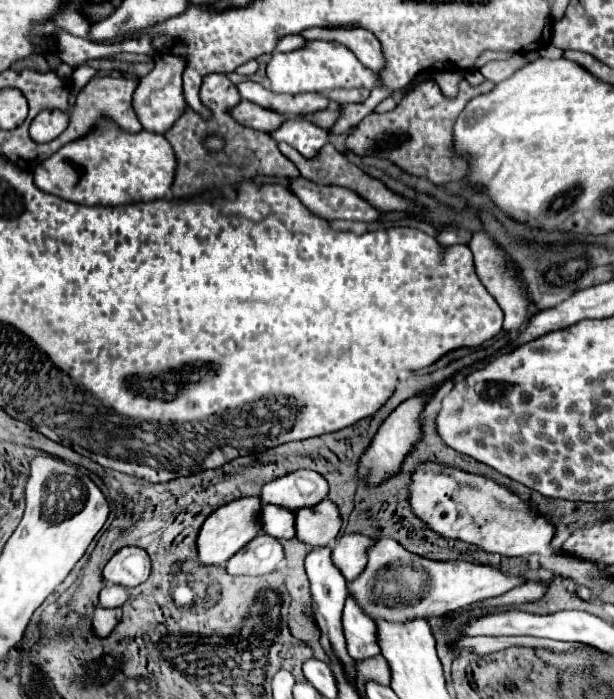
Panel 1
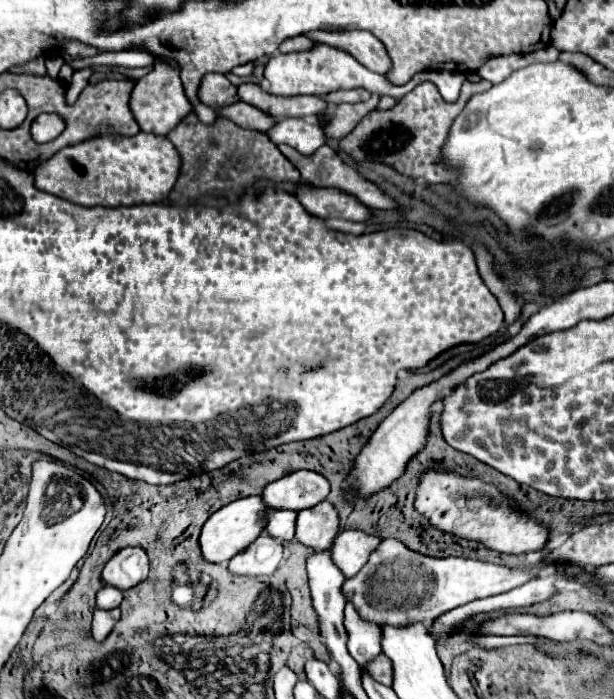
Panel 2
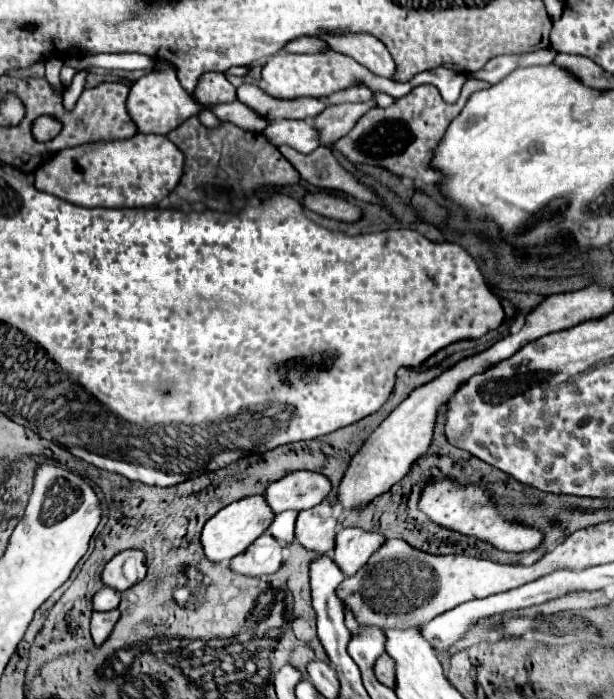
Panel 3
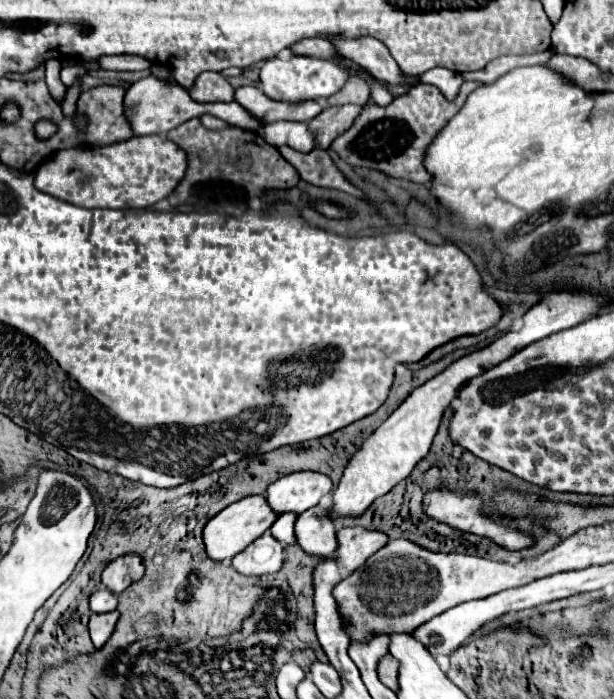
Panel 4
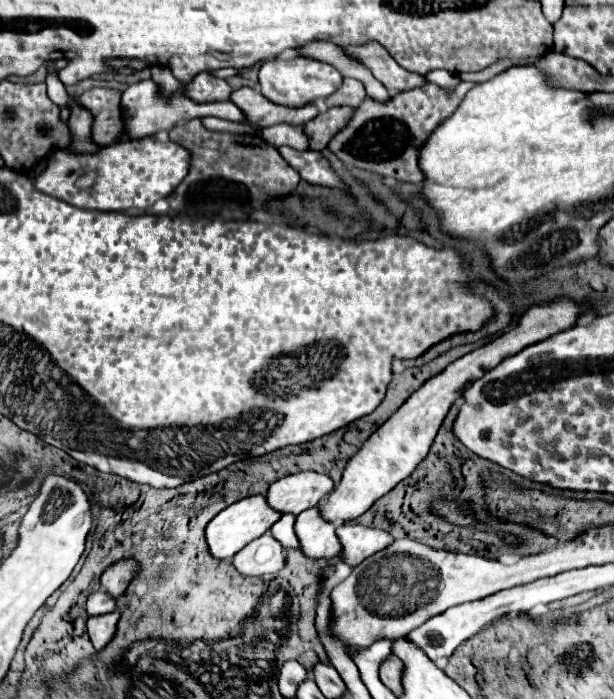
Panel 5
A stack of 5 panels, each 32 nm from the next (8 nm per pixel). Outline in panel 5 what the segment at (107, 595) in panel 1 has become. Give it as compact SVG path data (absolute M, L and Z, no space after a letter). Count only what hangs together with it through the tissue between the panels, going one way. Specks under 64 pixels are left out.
M98 590L98 592L94 592L94 594L88 596L88 604L86 604L86 608L88 608L88 614L90 614L90 616L108 614L108 612L114 612L114 608L116 608L116 600L114 600L108 592Z

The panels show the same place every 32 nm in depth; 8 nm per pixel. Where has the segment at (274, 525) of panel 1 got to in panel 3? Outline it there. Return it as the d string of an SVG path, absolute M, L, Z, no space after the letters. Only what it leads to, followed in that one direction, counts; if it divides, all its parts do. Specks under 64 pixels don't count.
M286 510L280 514L274 514L272 524L268 526L270 534L282 542L282 544L290 544L294 540L294 522L296 522L296 512Z

